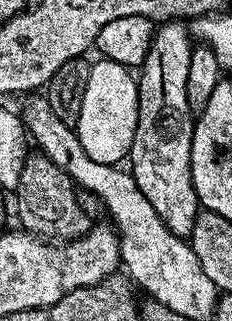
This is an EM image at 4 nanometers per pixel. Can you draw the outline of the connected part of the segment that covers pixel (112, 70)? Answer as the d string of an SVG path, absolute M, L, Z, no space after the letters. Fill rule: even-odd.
M102 58L96 61L91 64L89 86L85 86L77 133L81 146L93 161L118 165L128 159L133 134L137 130L139 85L132 69L126 68L124 64Z

